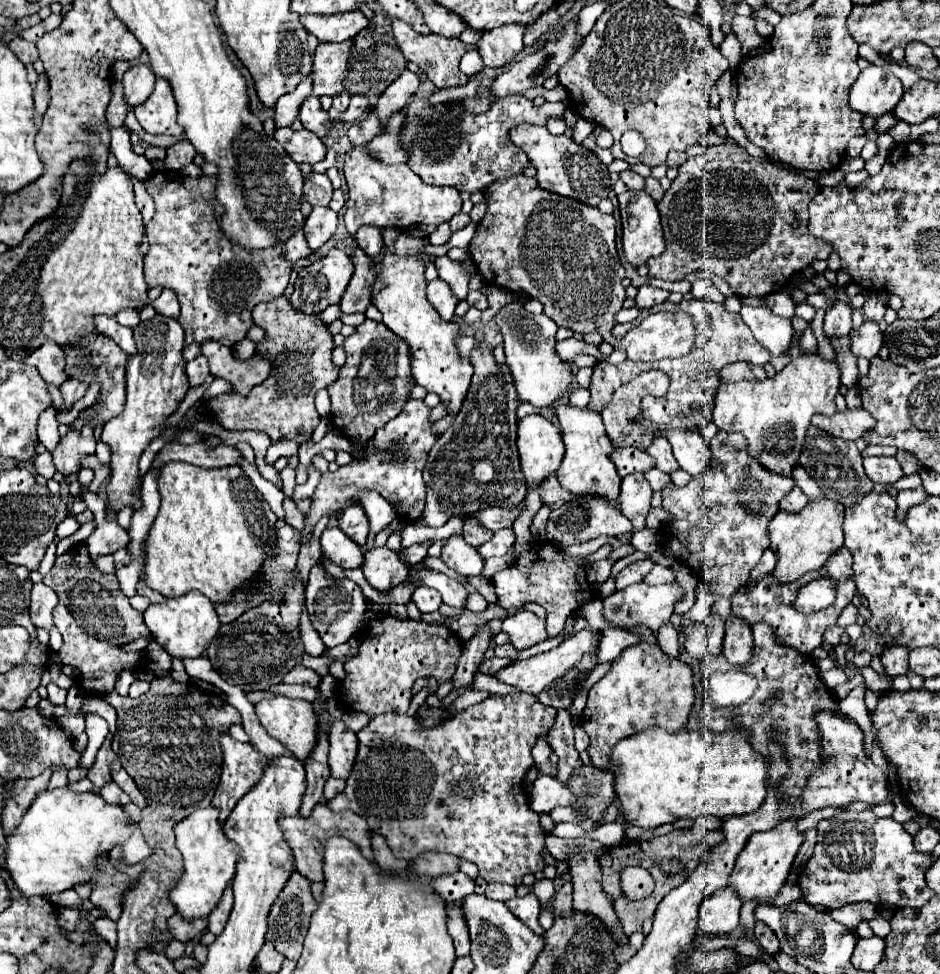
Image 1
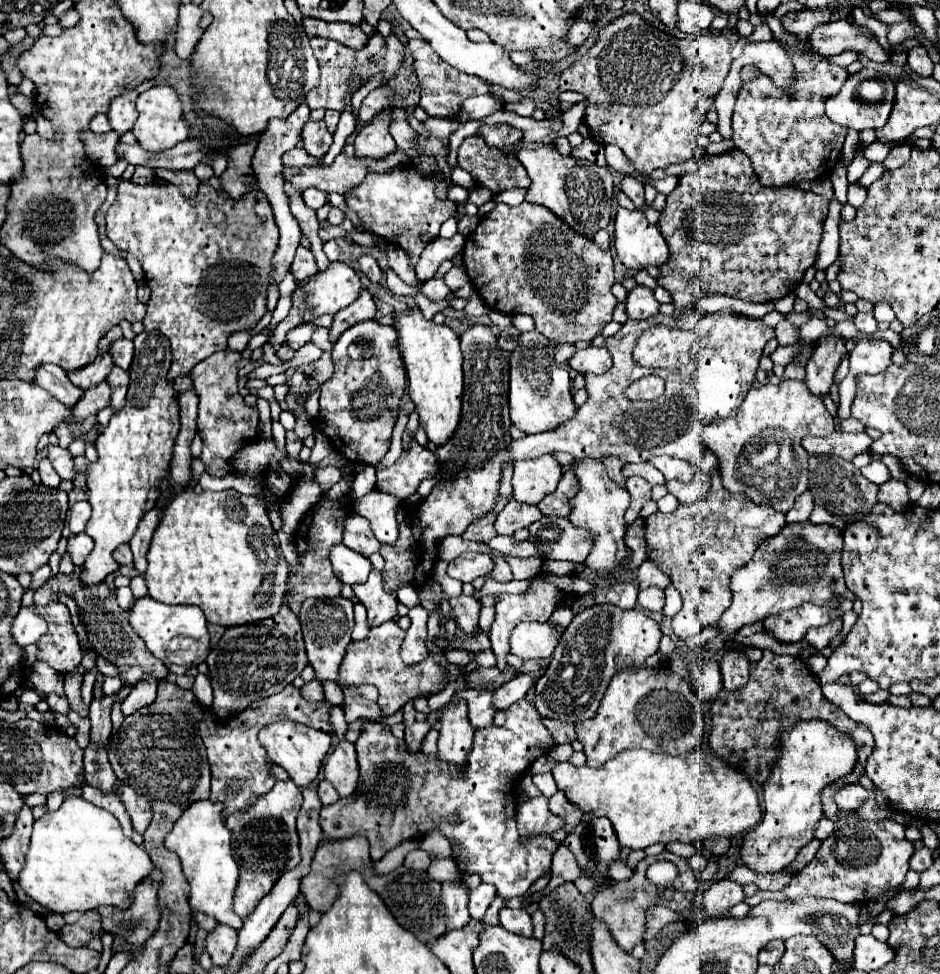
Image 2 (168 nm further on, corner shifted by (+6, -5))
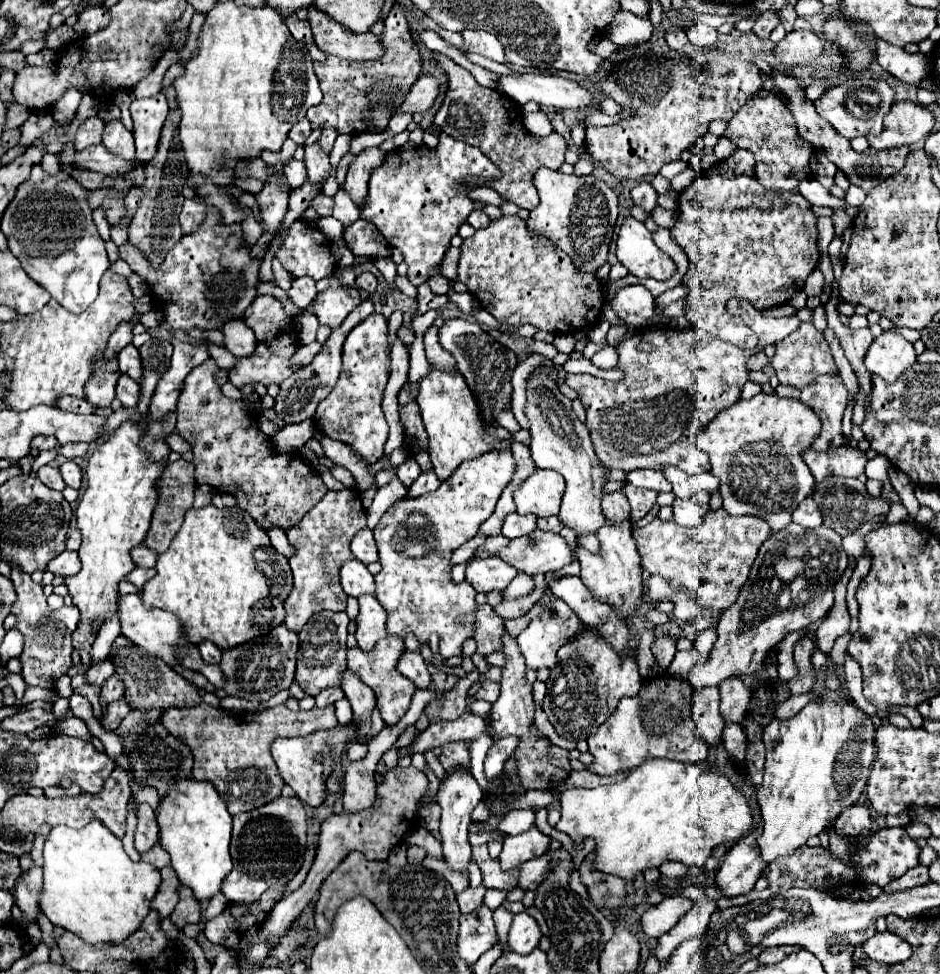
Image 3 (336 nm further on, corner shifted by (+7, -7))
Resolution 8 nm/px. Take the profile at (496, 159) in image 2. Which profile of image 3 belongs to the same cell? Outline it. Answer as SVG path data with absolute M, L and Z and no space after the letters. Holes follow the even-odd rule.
M431 53L435 59L437 67L441 67L447 75L447 93L443 99L443 105L433 117L433 125L437 125L443 133L451 135L453 139L459 139L467 145L479 147L499 169L501 169L501 179L495 179L493 183L471 183L471 185L481 185L481 187L491 187L495 189L503 199L525 207L533 209L539 203L537 189L531 181L531 175L535 167L547 165L551 169L559 169L561 163L565 161L565 149L567 143L561 135L555 131L549 137L533 139L533 135L525 129L521 121L521 109L515 101L507 99L507 95L499 95L499 91L483 87L475 81L475 77L453 63L449 57L441 53Z

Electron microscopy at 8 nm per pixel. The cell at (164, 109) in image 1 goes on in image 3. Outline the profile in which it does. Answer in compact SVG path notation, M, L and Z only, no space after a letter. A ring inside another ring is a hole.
M157 93L147 99L135 99L131 103L131 117L135 125L133 137L139 161L149 163L153 159L167 113L169 113L169 103L163 93Z

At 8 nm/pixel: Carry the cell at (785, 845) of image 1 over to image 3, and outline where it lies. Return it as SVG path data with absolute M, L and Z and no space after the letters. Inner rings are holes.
M829 667L825 679L825 691L821 695L823 697L821 705L809 703L795 717L785 721L773 717L773 721L763 727L765 773L763 773L763 783L757 787L757 801L763 817L763 835L757 837L757 845L761 859L765 863L771 863L783 855L793 855L795 849L803 847L809 837L825 831L827 823L835 821L835 817L843 809L853 805L863 793L863 787L869 779L869 767L875 759L875 747L873 747L875 725L865 711L861 711L859 707L851 705L845 699L843 689L845 687L839 683L837 673L833 671L833 667Z

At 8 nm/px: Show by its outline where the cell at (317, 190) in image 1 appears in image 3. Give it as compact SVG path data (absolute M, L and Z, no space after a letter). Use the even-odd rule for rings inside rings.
M317 195L313 201L311 201L311 207L323 217L323 215L331 215L331 209L333 209L333 199L331 197L325 197L325 195Z

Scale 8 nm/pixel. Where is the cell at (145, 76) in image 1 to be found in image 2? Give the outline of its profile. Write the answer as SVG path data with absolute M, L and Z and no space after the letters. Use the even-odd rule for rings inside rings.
M130 89L126 93L122 93L120 97L116 97L110 105L110 111L108 111L108 119L110 119L110 125L112 125L112 131L120 135L124 135L126 131L132 129L136 117L138 117L138 111L136 111L136 99L138 99L138 93L136 89Z

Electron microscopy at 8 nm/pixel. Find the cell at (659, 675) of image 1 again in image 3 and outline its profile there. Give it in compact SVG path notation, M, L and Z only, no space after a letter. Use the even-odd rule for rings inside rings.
M659 675L659 677L647 679L643 683L639 695L623 697L619 701L617 709L609 715L609 719L597 729L595 735L591 735L587 739L589 753L595 757L595 761L591 765L587 765L587 769L597 775L613 777L619 771L623 771L623 773L629 771L631 767L639 765L647 757L667 757L667 759L675 759L675 761L683 761L683 763L705 761L709 747L701 739L701 735L695 727L695 721L691 719L691 695L693 695L693 687L685 679L677 679L677 677L669 677L669 675Z

